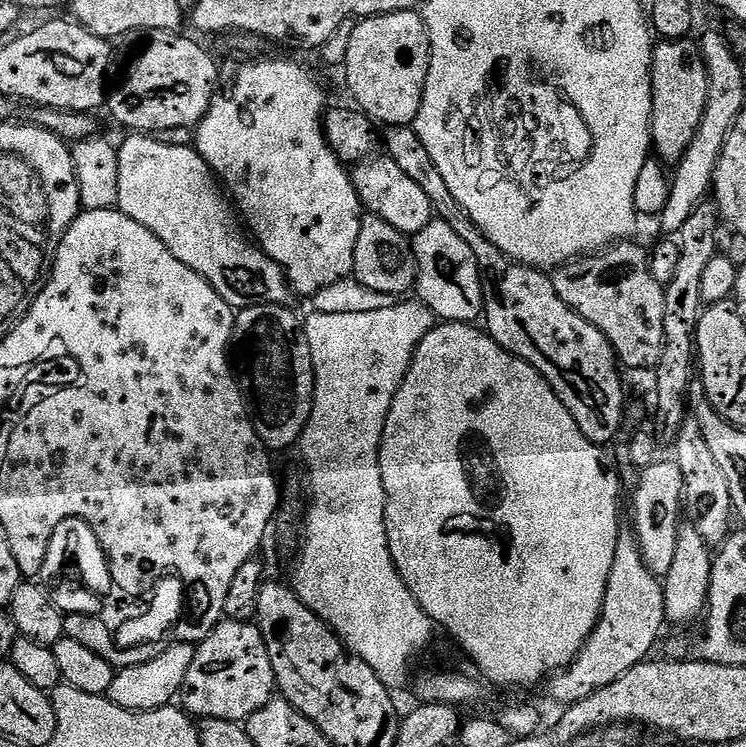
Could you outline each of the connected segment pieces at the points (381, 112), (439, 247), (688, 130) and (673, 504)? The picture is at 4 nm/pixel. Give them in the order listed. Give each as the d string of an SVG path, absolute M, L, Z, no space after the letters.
M413 10L361 19L356 25L354 34L350 34L350 50L346 50L342 71L348 79L348 88L356 99L354 104L359 111L365 112L380 126L412 126L415 125L416 115L422 106L429 66L430 38L424 25L423 15Z
M433 218L422 230L411 237L414 258L416 259L416 286L415 291L420 292L419 303L425 304L433 317L440 322L454 324L472 324L479 321L484 315L484 282L485 277L480 276L480 260L477 249L466 246L458 234L454 234L454 226L446 226L446 222Z
M695 39L664 40L652 54L652 147L665 165L675 166L694 142L707 104L707 66Z
M661 458L654 466L643 469L636 480L636 489L632 492L631 531L636 534L636 541L642 550L646 566L655 576L663 578L670 570L677 549L678 530L682 523L682 501L684 482L682 470L671 459Z

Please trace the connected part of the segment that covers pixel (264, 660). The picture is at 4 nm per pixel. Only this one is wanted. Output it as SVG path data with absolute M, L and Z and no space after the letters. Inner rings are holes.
M224 618L207 638L196 644L194 662L186 670L182 708L193 718L244 722L262 710L276 691L274 666L270 666L270 654L259 628L252 622Z

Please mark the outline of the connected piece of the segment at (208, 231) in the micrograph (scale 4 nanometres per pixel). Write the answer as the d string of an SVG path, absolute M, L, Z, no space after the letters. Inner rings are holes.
M132 134L127 138L129 140L124 145L121 143L118 148L119 211L134 218L138 226L146 226L146 230L150 230L150 234L159 238L166 250L170 250L170 254L178 258L178 262L190 266L190 270L206 278L210 286L214 286L217 294L234 310L253 308L259 304L287 305L288 296L290 297L288 277L246 235L229 197L222 191L212 168L202 159L195 147L163 144L160 141L163 139L152 134Z

